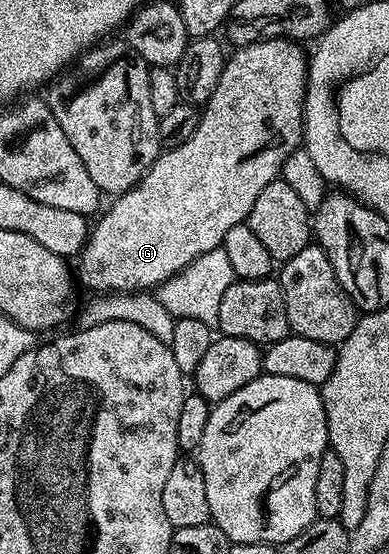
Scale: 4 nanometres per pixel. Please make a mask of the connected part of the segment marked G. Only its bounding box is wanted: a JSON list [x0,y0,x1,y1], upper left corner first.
[77,39,309,293]

